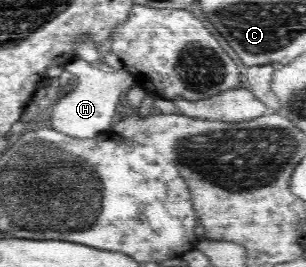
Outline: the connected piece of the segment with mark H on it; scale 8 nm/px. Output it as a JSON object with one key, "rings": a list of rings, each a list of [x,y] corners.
{"rings":[[[76,59],[70,61],[64,69],[78,78],[76,87],[55,102],[50,125],[52,128],[77,139],[89,139],[104,130],[110,130],[119,117],[116,111],[120,105],[120,94],[136,86],[132,75],[123,68],[114,73],[105,73],[95,64]]]}

